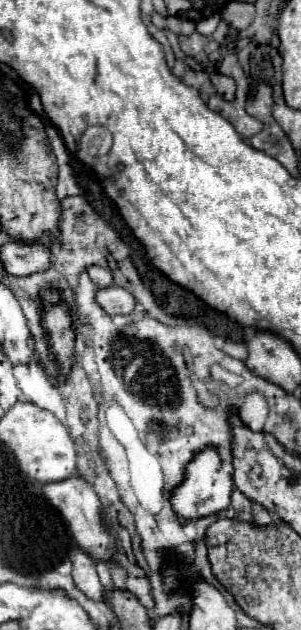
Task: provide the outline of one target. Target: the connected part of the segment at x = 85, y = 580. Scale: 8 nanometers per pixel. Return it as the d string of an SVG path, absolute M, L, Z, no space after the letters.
M73 547L69 553L69 559L73 563L73 581L77 589L81 589L87 597L95 601L103 601L103 585L99 583L95 561L79 547Z

